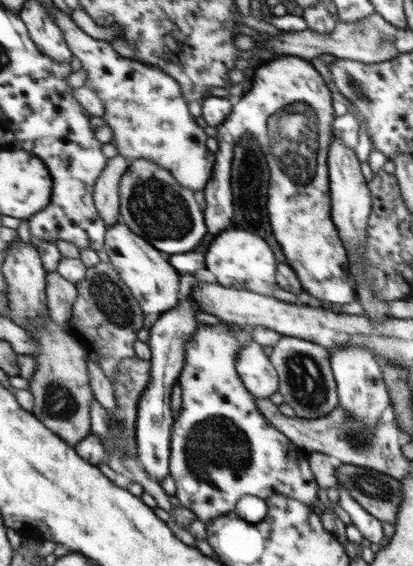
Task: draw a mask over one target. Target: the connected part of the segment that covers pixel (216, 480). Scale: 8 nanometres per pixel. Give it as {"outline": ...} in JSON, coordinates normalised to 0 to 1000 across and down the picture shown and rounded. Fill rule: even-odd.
{"outline":[[[535,569],[521,574],[492,574],[482,583],[472,583],[472,590],[460,597],[448,611],[448,640],[438,654],[438,666],[431,670],[433,687],[438,691],[438,719],[433,730],[424,735],[421,753],[414,758],[412,806],[409,806],[409,837],[424,857],[421,876],[433,885],[436,894],[462,901],[472,908],[475,917],[494,926],[518,919],[538,908],[557,906],[569,898],[569,889],[586,876],[620,876],[632,883],[644,883],[659,873],[700,875],[705,880],[722,882],[724,887],[738,887],[743,892],[763,890],[768,883],[768,859],[758,848],[758,837],[748,834],[748,820],[743,820],[743,806],[734,802],[734,793],[719,792],[712,781],[692,772],[668,754],[656,753],[644,739],[637,739],[634,728],[617,714],[615,700],[586,678],[579,670],[574,648],[569,641],[579,617],[610,601],[603,585],[554,585],[552,578]]]}

